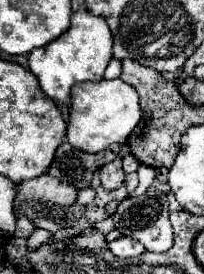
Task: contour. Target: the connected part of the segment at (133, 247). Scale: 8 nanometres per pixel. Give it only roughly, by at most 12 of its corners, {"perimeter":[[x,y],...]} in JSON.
{"perimeter":[[121,236],[109,242],[119,258],[133,258],[145,252],[141,242]]}

